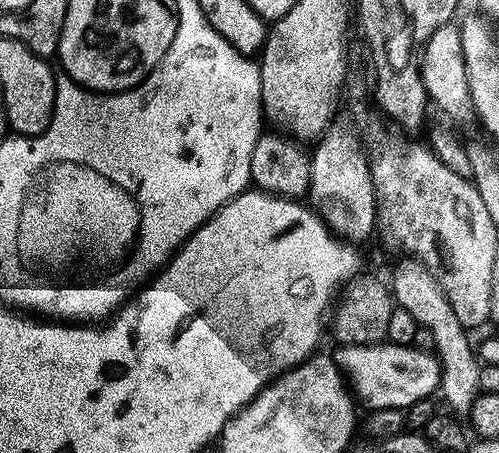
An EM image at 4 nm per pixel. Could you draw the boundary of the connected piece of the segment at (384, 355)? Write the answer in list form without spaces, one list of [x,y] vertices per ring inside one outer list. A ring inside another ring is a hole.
[[[386,341],[365,346],[340,344],[334,349],[332,359],[348,379],[354,394],[372,410],[397,408],[403,411],[419,400],[430,398],[439,388],[442,367],[434,352]]]

